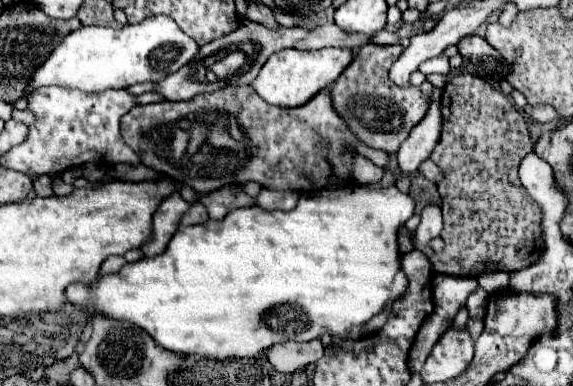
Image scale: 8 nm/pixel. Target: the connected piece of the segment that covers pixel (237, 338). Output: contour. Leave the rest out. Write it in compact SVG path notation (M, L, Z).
M350 185L350 187L330 187L322 189L320 193L310 193L302 195L298 205L292 211L264 211L258 205L252 205L248 209L236 209L228 213L222 221L206 221L204 225L188 225L180 227L174 237L170 239L168 247L164 253L156 257L144 257L136 263L126 263L118 273L102 275L96 279L92 285L84 283L72 283L66 289L66 299L76 305L82 313L88 317L108 317L114 321L128 321L140 329L144 329L162 349L168 349L178 355L202 355L210 359L230 359L230 357L256 357L264 349L276 345L276 343L286 343L286 341L312 341L324 333L328 335L338 335L338 337L364 337L368 321L382 313L384 309L390 309L392 303L404 295L406 289L406 277L400 269L400 253L398 253L398 243L396 243L396 233L398 227L404 225L410 215L414 213L414 199L410 195L400 193L396 187L390 189L366 189L360 185Z

